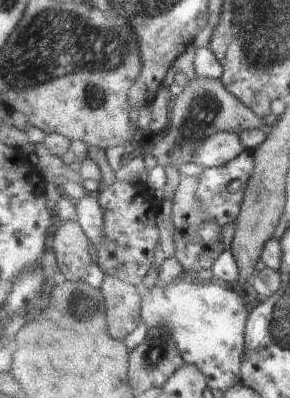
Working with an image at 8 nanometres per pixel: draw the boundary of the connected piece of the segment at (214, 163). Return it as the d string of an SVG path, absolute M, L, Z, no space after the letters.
M216 132L206 139L202 148L199 148L195 161L204 168L222 167L240 157L245 151L247 150L240 134Z

